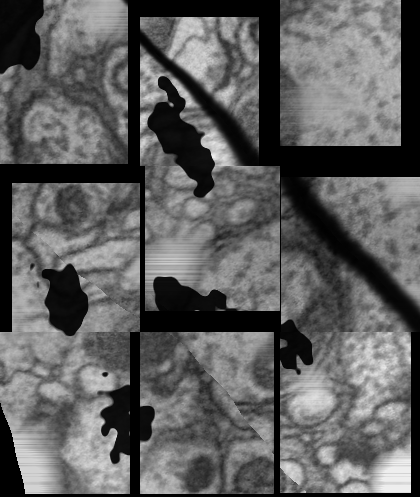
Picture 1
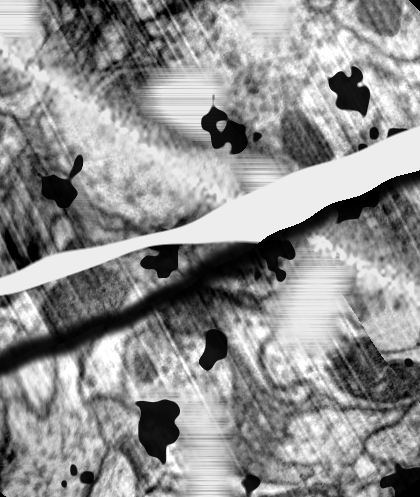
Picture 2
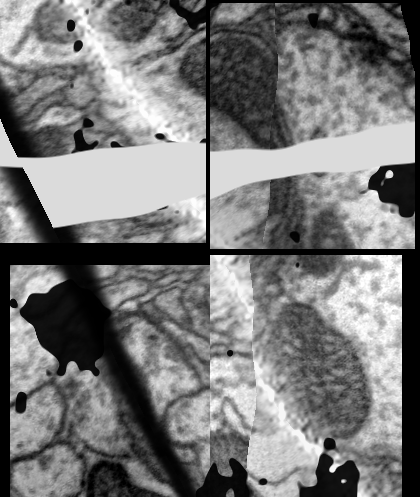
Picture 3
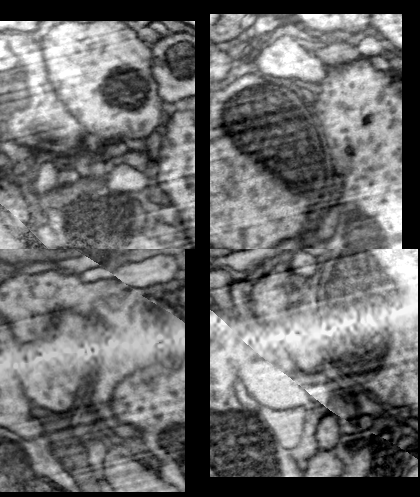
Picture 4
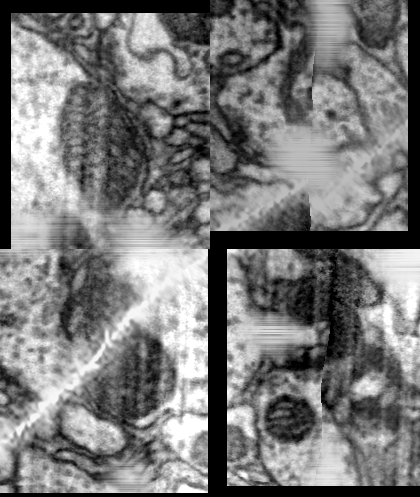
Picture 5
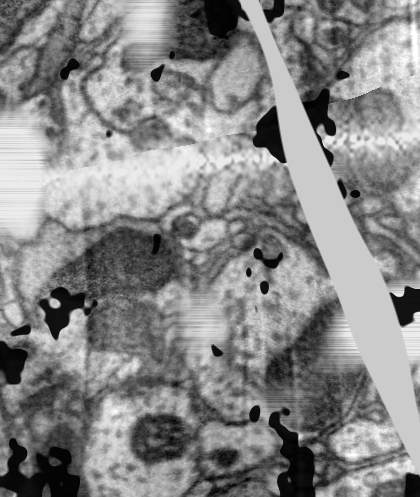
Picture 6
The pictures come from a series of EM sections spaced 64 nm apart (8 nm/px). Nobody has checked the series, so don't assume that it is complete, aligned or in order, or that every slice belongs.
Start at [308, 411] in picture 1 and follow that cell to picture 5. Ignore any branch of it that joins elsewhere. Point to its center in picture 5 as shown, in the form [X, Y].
[104, 439]

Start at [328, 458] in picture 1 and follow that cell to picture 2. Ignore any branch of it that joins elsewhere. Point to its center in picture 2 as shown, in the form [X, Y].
[69, 9]

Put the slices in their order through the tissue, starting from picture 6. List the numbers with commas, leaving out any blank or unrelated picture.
6, 5, 4, 3, 2, 1

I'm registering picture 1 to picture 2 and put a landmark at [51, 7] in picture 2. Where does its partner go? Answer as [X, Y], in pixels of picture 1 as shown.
[317, 468]

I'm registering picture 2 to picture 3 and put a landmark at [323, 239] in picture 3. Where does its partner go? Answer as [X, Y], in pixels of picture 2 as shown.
[304, 146]

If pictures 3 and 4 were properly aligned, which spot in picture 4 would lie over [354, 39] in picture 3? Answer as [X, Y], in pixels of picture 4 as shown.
[392, 68]

